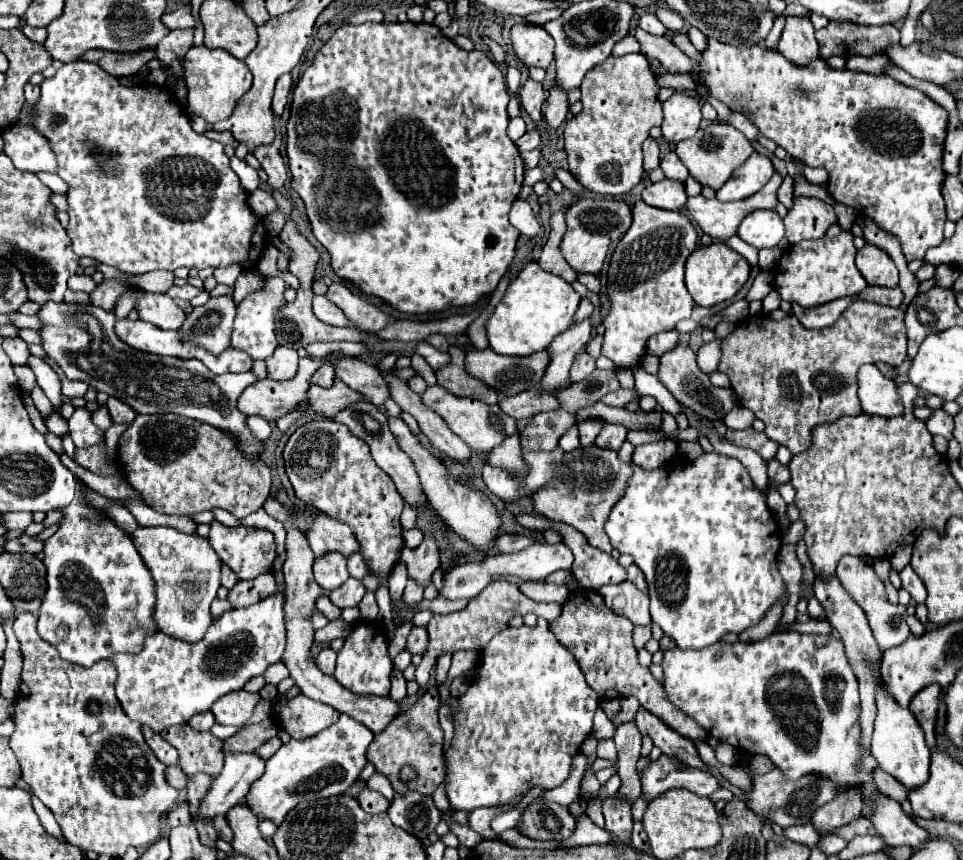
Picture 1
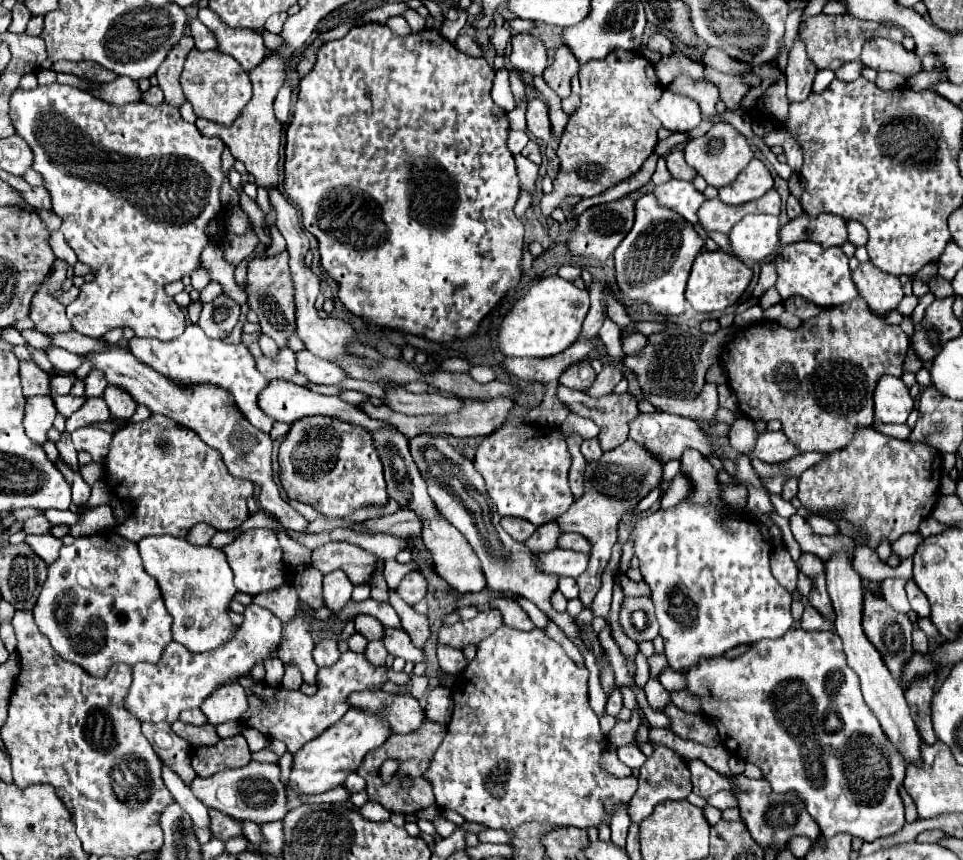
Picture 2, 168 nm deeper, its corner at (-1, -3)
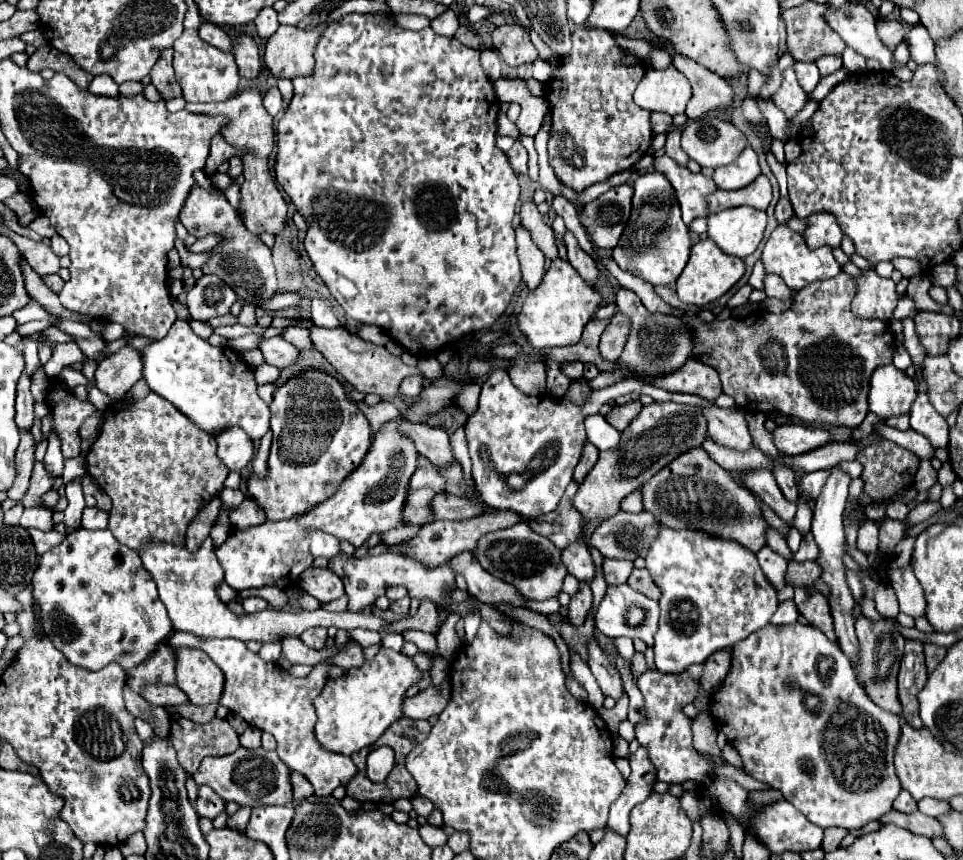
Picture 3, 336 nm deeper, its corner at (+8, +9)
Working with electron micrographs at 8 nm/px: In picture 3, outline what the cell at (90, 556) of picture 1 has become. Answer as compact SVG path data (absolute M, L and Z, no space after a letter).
M80 527L74 533L68 533L60 545L44 553L32 577L32 595L42 617L42 629L54 647L60 649L72 665L92 671L98 671L112 661L130 669L170 633L168 613L164 613L164 603L156 597L152 575L144 569L140 555L134 549L120 545L108 529L90 531Z

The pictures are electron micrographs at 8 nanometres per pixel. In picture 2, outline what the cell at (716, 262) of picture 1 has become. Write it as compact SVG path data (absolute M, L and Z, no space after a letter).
M703 251L693 263L685 297L695 311L723 311L741 297L751 277L753 271L743 261L737 261L733 255L725 251Z

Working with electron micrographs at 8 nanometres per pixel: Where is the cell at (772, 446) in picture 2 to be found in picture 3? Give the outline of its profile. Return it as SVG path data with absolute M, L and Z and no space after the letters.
M782 425L772 431L774 445L778 453L784 455L802 455L824 443L828 443L828 431L812 429L804 425Z

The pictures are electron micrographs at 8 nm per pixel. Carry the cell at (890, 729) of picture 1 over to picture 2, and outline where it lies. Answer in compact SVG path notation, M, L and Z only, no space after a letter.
M835 551L833 557L829 561L825 561L827 593L829 593L831 601L833 601L835 615L837 615L835 633L843 641L843 649L845 649L845 655L847 655L847 665L861 679L861 691L863 691L865 703L869 705L869 709L879 719L883 731L897 745L897 749L903 753L907 763L919 763L919 759L921 759L921 753L919 753L921 737L919 737L917 727L915 727L915 723L913 723L913 719L909 715L909 707L907 707L907 701L903 697L903 689L899 687L897 681L893 681L889 669L885 669L885 663L881 661L881 655L877 653L877 649L873 649L871 641L863 633L863 627L861 627L861 619L863 619L863 587L861 587L861 577L859 577L859 573L855 573L851 561L853 561L853 557L849 557L847 551Z

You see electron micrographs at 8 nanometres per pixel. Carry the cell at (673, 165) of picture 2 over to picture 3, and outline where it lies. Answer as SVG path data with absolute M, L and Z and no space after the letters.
M672 129L672 131L668 131L664 149L666 149L666 155L672 157L678 165L686 165L686 163L690 161L688 155L686 155L686 153L682 151L682 147L680 147L680 129Z

